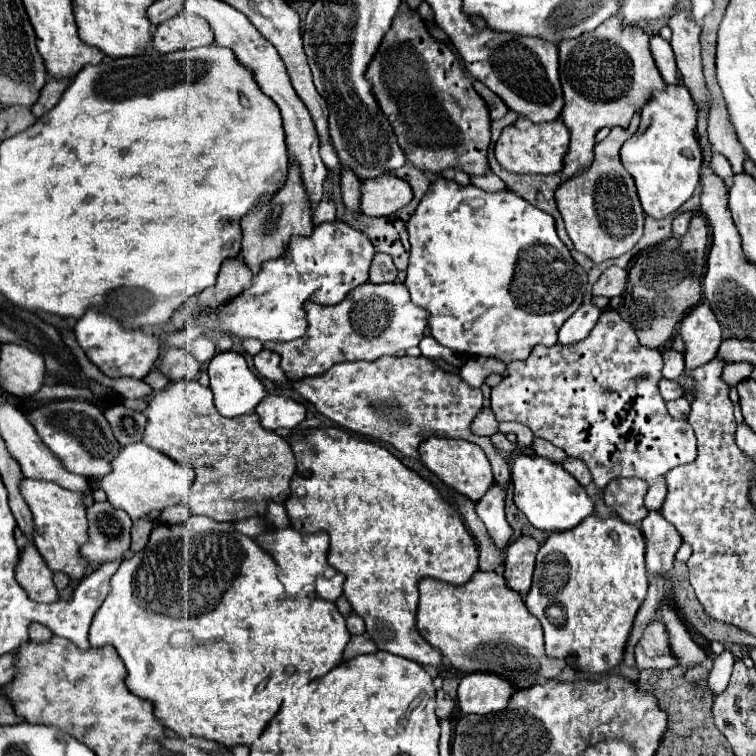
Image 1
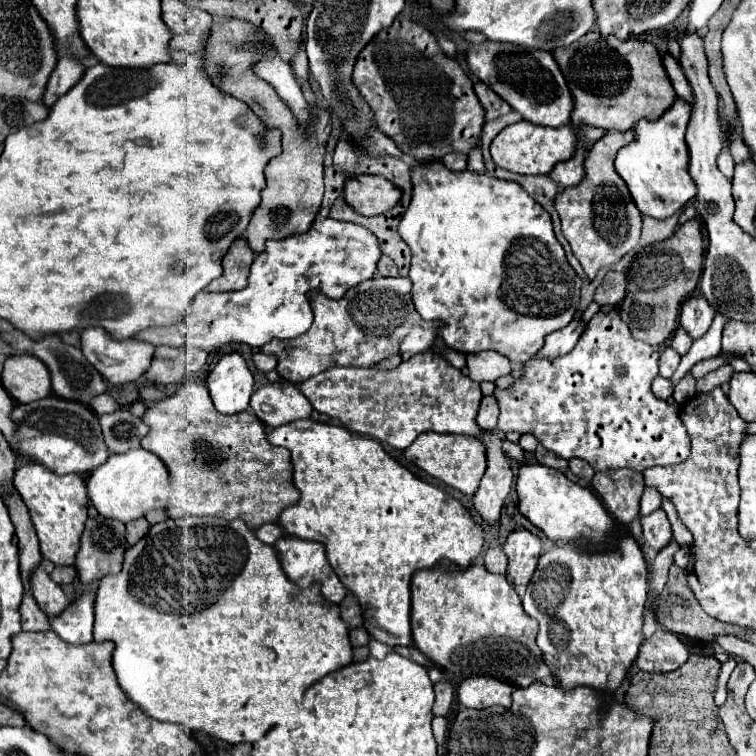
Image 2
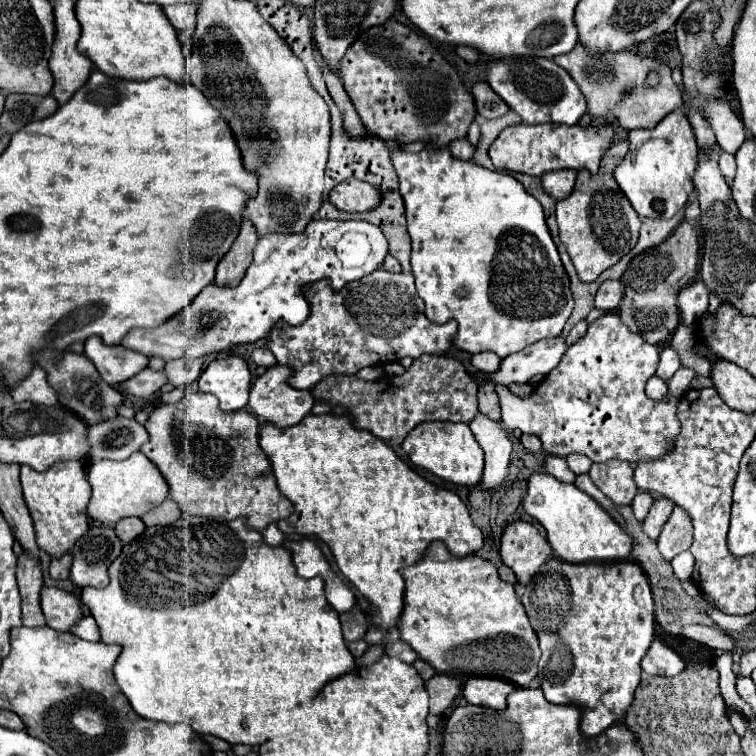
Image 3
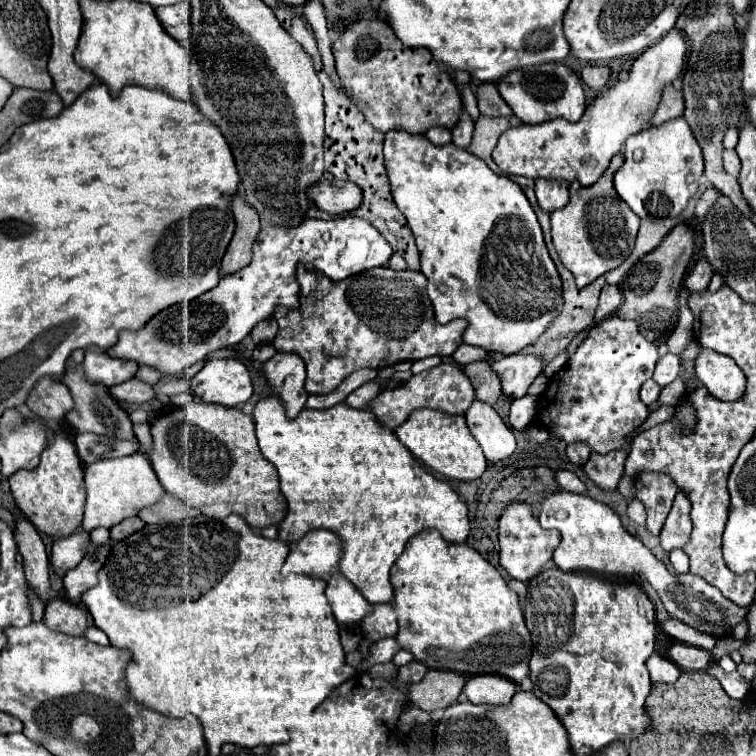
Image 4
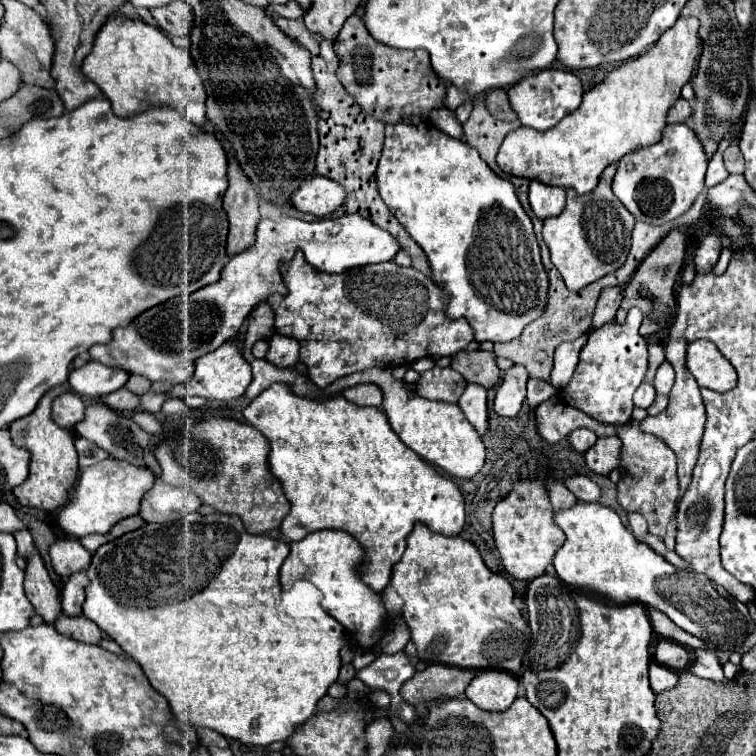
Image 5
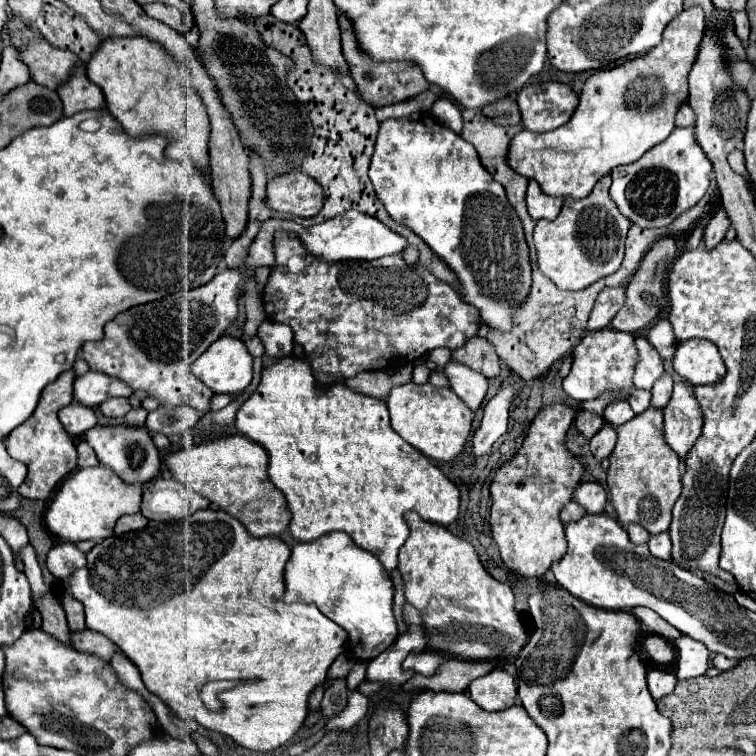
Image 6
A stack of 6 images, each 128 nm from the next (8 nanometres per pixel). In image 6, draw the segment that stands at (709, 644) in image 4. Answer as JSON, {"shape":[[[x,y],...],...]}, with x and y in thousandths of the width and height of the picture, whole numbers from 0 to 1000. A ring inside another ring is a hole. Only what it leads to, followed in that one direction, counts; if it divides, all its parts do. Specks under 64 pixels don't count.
{"shape":[[[839,804],[836,812],[849,823],[852,833],[854,836],[862,836],[862,839],[873,839],[876,844],[892,849],[894,844],[902,841],[902,836],[897,836],[892,828],[886,828],[878,817],[873,817],[870,812],[865,812],[860,804]]]}

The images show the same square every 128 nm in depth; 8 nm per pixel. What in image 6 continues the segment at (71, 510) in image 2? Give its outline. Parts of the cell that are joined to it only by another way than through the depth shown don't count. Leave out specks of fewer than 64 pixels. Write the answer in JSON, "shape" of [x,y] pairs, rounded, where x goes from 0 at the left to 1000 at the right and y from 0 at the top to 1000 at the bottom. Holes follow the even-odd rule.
{"shape":[[[90,489],[90,492],[79,495],[77,503],[63,508],[63,513],[58,513],[58,519],[53,524],[53,532],[50,532],[45,548],[32,561],[19,566],[5,582],[11,601],[16,606],[32,611],[37,619],[37,630],[34,630],[32,640],[24,646],[29,659],[63,661],[69,656],[71,646],[77,643],[77,638],[101,619],[98,582],[90,577],[90,571],[85,571],[85,566],[77,556],[77,542],[90,537],[90,532],[95,532],[95,505],[98,505],[98,492]]]}

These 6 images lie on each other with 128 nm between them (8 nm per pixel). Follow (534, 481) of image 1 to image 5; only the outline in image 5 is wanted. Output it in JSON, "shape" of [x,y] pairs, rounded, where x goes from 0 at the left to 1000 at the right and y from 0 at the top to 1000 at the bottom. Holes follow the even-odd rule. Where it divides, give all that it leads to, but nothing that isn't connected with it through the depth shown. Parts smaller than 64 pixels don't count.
{"shape":[[[762,664],[757,672],[735,677],[733,688],[749,706],[749,720],[733,735],[733,751],[743,770],[791,783],[815,799],[847,796],[868,804],[884,812],[902,833],[929,844],[939,857],[971,860],[997,833],[987,799],[966,791],[958,778],[931,759],[899,754],[857,720],[844,717],[810,672]]]}

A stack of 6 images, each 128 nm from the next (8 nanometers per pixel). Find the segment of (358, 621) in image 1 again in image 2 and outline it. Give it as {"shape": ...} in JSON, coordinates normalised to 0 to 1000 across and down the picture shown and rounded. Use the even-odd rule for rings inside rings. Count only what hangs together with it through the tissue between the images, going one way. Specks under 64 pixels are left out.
{"shape":[[[466,831],[463,833],[463,849],[466,854],[484,854],[487,852],[487,836],[481,831]]]}

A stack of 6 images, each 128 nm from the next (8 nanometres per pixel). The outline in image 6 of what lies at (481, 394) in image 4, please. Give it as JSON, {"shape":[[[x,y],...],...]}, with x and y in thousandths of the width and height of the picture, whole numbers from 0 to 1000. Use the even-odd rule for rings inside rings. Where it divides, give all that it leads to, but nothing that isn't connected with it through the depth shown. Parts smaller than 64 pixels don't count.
{"shape":[[[622,447],[619,455],[598,466],[598,479],[608,479],[643,500],[656,500],[661,495],[661,479],[651,460],[651,455],[643,447]]]}

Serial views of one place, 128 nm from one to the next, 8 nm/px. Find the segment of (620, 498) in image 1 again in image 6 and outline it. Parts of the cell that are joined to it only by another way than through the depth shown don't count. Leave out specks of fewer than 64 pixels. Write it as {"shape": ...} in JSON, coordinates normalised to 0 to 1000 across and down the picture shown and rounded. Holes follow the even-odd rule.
{"shape":[[[799,563],[799,566],[780,582],[780,598],[783,598],[783,603],[796,611],[799,606],[804,606],[804,603],[810,601],[810,595],[812,595],[812,590],[815,590],[815,582],[817,582],[815,571],[812,571],[807,563]]]}

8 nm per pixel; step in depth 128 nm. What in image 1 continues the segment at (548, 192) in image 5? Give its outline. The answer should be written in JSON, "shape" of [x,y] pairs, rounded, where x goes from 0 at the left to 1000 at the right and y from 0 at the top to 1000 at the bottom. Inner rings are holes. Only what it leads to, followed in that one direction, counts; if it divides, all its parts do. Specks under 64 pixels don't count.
{"shape":[[[810,21],[788,40],[738,58],[741,108],[746,122],[741,156],[754,172],[754,196],[743,225],[749,233],[759,233],[765,225],[783,217],[786,180],[794,169],[831,169],[836,151],[852,140],[860,124],[881,114],[862,77],[857,53],[860,48],[847,34],[825,34],[820,21]]]}

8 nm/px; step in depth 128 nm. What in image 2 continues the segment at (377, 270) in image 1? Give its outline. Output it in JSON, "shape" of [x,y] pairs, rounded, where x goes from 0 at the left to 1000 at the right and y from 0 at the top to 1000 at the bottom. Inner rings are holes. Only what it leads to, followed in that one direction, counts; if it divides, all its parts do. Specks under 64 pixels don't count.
{"shape":[[[505,339],[500,344],[500,362],[503,365],[526,365],[526,354],[524,354],[524,349],[513,339]]]}

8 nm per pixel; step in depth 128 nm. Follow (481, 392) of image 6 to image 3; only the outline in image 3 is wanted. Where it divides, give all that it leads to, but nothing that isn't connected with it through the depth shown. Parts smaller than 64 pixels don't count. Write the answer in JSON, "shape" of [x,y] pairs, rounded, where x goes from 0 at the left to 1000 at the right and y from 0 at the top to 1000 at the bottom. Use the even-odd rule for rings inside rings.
{"shape":[[[632,548],[619,563],[643,601],[643,616],[635,646],[640,651],[659,651],[672,638],[677,582],[661,558],[646,556],[640,548]]]}

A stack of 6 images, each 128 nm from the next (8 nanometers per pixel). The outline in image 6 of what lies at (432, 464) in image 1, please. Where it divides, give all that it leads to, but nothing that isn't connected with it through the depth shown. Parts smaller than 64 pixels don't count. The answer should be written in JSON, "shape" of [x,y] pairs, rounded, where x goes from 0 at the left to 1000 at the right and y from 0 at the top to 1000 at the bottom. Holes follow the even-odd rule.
{"shape":[[[548,505],[521,511],[511,526],[511,537],[521,571],[561,603],[579,611],[595,611],[614,598],[627,548],[595,513],[577,513],[566,505],[558,511]]]}

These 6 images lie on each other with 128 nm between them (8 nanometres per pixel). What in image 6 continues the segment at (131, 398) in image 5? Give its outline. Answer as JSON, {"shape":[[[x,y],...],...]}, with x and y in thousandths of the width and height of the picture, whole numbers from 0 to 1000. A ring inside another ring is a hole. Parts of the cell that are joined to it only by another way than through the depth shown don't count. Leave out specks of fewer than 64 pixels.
{"shape":[[[148,526],[148,529],[140,529],[138,534],[132,534],[132,542],[138,550],[146,550],[146,553],[161,553],[172,545],[172,532],[169,526]]]}

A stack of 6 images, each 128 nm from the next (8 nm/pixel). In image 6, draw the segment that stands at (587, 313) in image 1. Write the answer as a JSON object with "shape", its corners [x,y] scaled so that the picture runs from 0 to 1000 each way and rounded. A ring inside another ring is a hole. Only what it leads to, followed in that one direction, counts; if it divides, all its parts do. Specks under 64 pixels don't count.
{"shape":[[[672,508],[672,511],[664,511],[656,519],[656,524],[643,534],[640,553],[624,582],[624,598],[630,606],[648,598],[651,587],[672,571],[672,550],[683,524],[685,524],[685,516],[677,508]]]}

